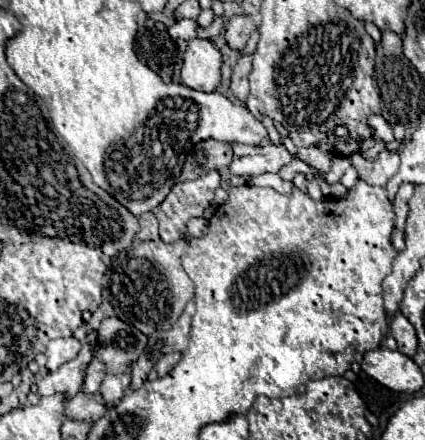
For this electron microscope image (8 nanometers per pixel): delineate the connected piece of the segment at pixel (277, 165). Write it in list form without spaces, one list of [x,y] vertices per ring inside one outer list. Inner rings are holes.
[[[232,144],[234,158],[230,162],[230,172],[234,176],[258,176],[264,172],[278,172],[284,164],[292,160],[290,152],[280,144],[264,144],[264,146],[246,146]]]

